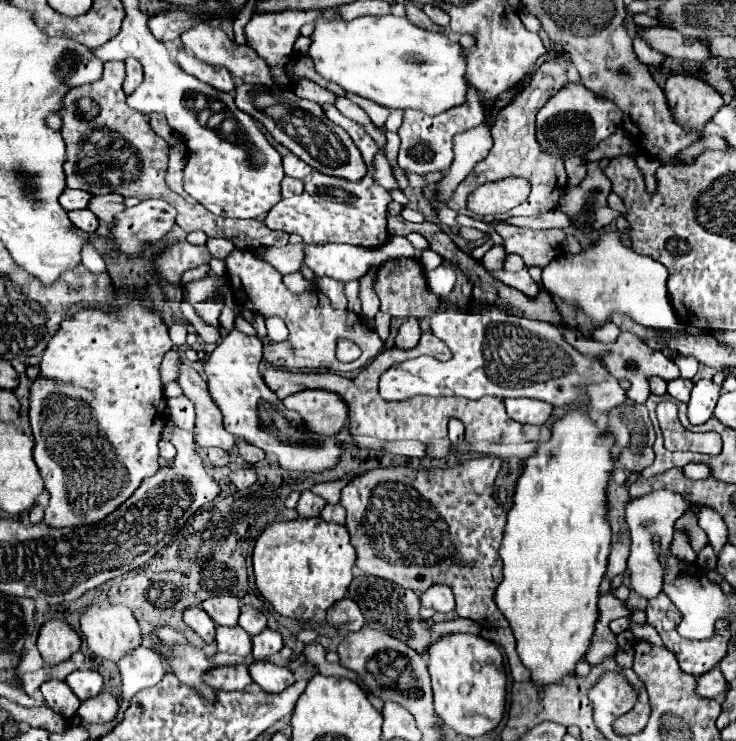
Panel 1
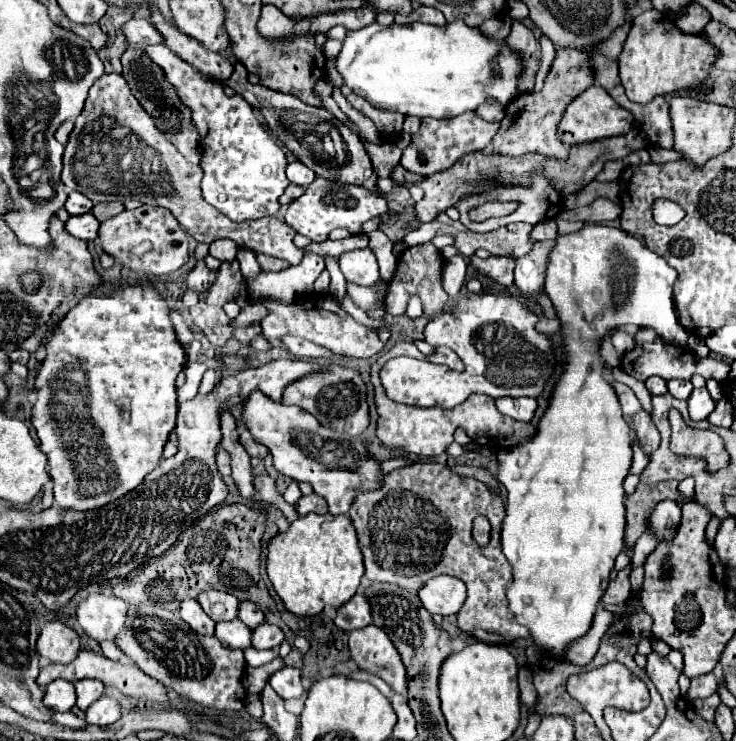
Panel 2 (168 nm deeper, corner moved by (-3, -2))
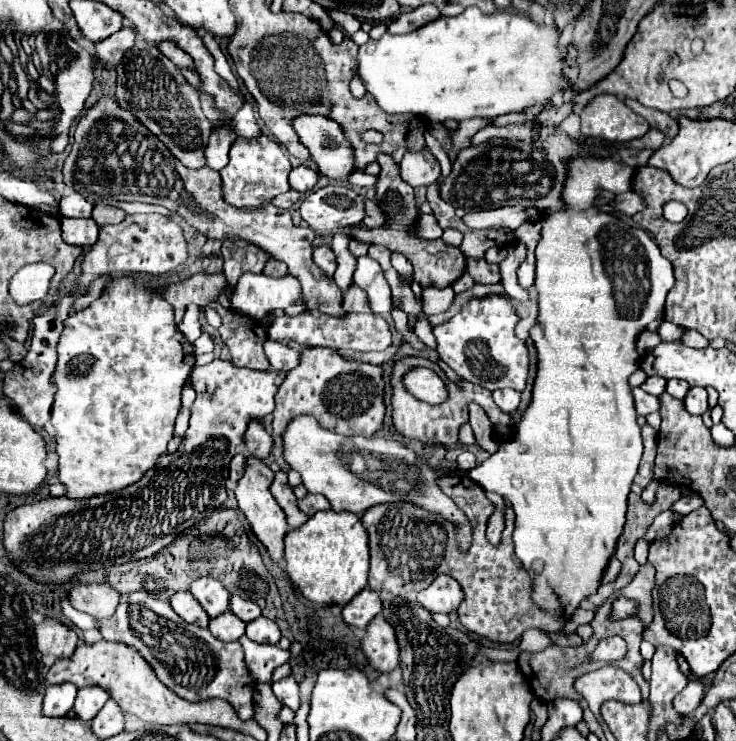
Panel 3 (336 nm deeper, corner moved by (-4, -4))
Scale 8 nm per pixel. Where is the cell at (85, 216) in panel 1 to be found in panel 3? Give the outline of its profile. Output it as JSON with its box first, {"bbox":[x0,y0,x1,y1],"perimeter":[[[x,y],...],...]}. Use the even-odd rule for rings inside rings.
{"bbox":[60,218,98,246],"perimeter":[[[60,218],[62,238],[74,246],[92,246],[98,240],[98,224],[92,218]]]}

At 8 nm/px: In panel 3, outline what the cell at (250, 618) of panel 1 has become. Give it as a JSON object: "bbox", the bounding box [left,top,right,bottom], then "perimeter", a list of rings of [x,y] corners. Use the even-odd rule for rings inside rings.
{"bbox":[230,596,262,622],"perimeter":[[[238,596],[230,598],[230,610],[244,622],[252,622],[262,614],[262,610],[260,610],[260,606],[256,602],[244,600],[244,598],[238,598]]]}

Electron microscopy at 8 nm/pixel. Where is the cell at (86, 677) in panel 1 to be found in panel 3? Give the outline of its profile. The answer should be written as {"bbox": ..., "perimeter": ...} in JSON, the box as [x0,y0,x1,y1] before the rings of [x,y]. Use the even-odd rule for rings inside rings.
{"bbox":[74,686,108,720],"perimeter":[[[84,686],[78,690],[76,702],[74,702],[74,712],[78,714],[80,720],[92,720],[96,712],[104,706],[108,700],[108,692],[100,686]]]}

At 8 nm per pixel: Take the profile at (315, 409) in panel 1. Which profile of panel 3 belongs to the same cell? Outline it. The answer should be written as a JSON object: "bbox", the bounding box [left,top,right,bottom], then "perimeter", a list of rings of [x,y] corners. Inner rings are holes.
{"bbox":[274,348,384,436],"perimeter":[[[308,348],[300,364],[288,372],[278,394],[274,410],[274,434],[280,436],[290,418],[296,414],[314,416],[320,426],[344,436],[372,436],[384,420],[384,380],[382,368],[372,364],[348,362],[332,348]]]}

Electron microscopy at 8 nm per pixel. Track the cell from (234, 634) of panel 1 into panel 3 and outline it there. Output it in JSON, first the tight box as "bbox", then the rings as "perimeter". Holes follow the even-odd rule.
{"bbox":[208,610,246,642],"perimeter":[[[228,610],[228,612],[224,612],[222,616],[212,618],[208,628],[210,628],[210,632],[212,632],[216,638],[220,638],[220,640],[224,640],[224,642],[234,642],[234,640],[240,640],[240,638],[244,636],[246,624]]]}

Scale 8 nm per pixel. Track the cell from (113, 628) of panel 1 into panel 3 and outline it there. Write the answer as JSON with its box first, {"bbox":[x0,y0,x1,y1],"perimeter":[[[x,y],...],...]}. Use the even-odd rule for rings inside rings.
{"bbox":[70,584,120,620],"perimeter":[[[78,584],[70,592],[70,604],[96,620],[110,618],[120,604],[120,594],[108,584]]]}

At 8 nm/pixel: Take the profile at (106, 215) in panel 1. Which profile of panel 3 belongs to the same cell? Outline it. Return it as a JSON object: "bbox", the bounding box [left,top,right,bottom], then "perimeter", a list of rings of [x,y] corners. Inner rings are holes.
{"bbox":[92,204,126,226],"perimeter":[[[96,204],[92,210],[92,218],[94,222],[98,222],[98,226],[106,226],[106,224],[118,224],[126,218],[126,212],[116,208],[116,206],[108,206],[108,204]]]}

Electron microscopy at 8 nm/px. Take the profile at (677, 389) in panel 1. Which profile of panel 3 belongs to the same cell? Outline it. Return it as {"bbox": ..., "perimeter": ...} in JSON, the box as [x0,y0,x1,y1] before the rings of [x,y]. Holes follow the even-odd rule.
{"bbox":[666,380,690,400],"perimeter":[[[668,380],[666,392],[668,392],[668,394],[672,394],[674,398],[678,398],[678,400],[684,400],[688,390],[690,390],[688,382],[684,382],[684,380]]]}

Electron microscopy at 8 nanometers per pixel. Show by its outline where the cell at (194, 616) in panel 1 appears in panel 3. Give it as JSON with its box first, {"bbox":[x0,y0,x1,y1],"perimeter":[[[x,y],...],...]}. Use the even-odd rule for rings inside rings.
{"bbox":[172,592,210,628],"perimeter":[[[176,592],[172,596],[172,608],[182,620],[196,624],[200,628],[208,628],[208,622],[210,622],[208,614],[204,614],[204,610],[200,610],[200,604],[192,598],[190,592]]]}

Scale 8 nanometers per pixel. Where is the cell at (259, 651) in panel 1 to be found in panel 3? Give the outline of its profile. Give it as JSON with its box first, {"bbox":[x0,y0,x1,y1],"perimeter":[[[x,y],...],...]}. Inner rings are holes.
{"bbox":[246,616,280,644],"perimeter":[[[260,616],[252,622],[246,624],[246,636],[252,642],[260,642],[260,644],[278,644],[280,642],[280,628],[276,622]]]}

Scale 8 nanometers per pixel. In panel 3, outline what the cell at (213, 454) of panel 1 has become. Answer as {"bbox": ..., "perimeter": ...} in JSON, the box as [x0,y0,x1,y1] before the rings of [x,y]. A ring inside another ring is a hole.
{"bbox":[224,452,244,490],"perimeter":[[[238,452],[238,454],[230,460],[228,477],[224,483],[227,490],[234,490],[236,488],[240,476],[242,476],[242,470],[244,470],[244,454]]]}

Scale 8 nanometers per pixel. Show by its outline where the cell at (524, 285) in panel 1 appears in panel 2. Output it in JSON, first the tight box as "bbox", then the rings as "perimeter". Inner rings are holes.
{"bbox":[515,240,555,294],"perimeter":[[[545,240],[545,242],[537,242],[529,254],[521,256],[517,260],[515,266],[515,286],[525,292],[525,294],[533,294],[539,292],[545,280],[545,268],[547,268],[547,256],[549,250],[555,242],[553,240]]]}

